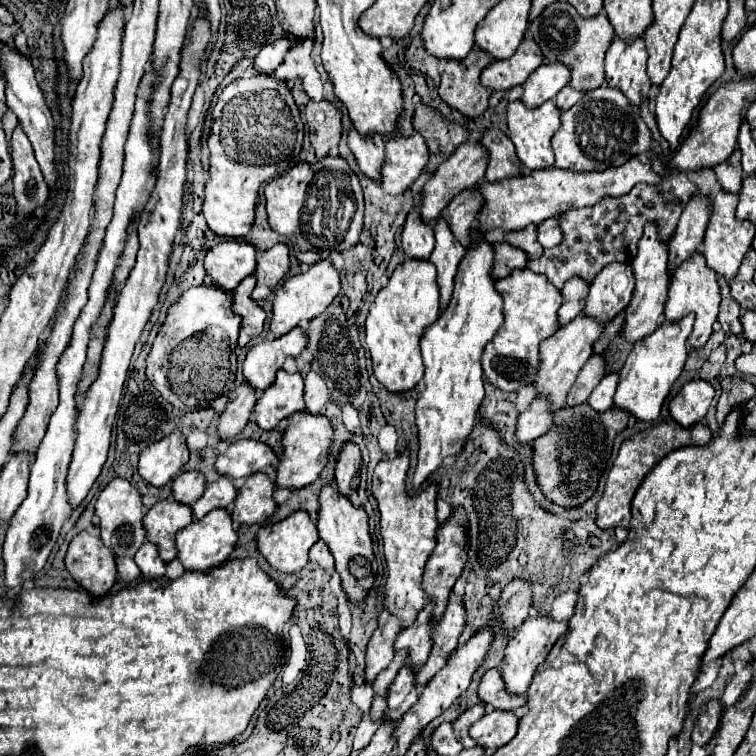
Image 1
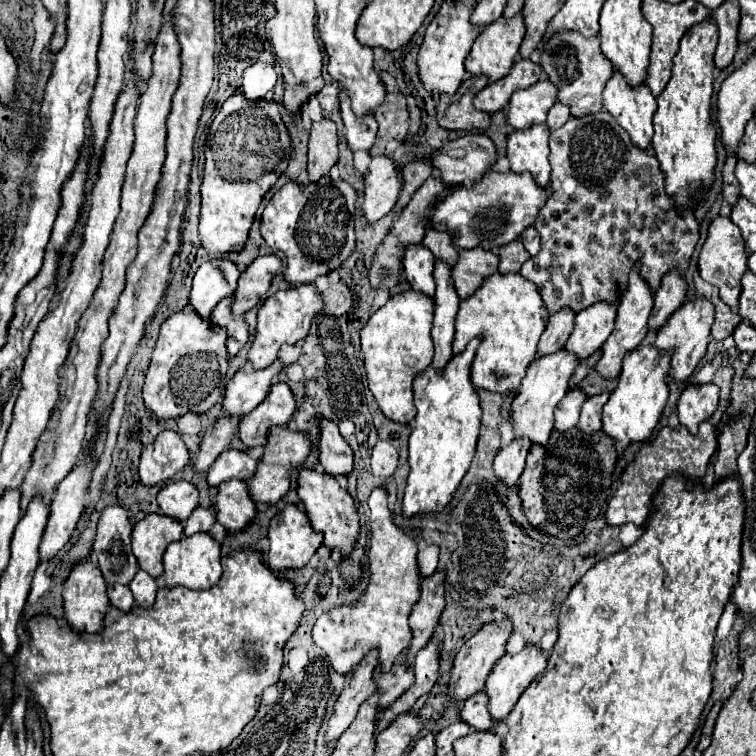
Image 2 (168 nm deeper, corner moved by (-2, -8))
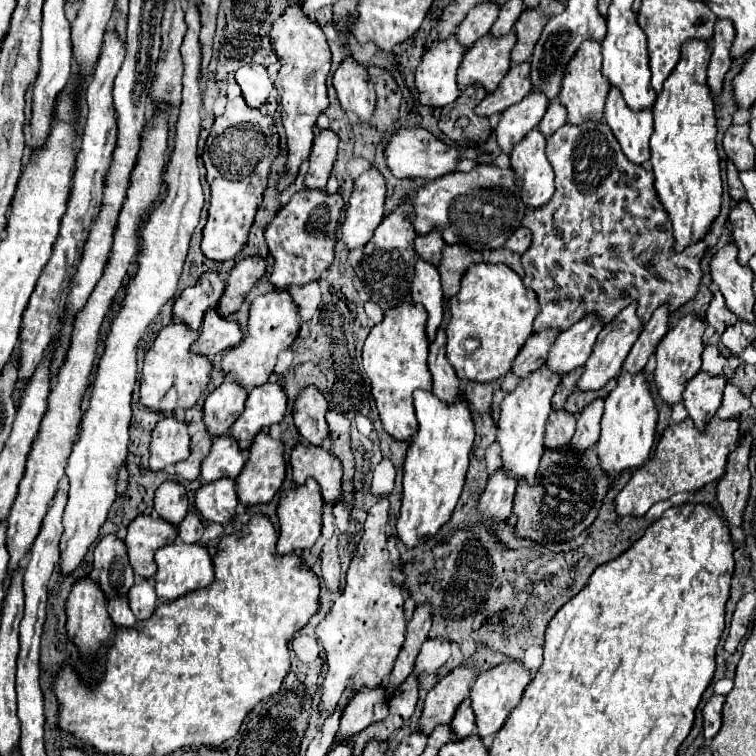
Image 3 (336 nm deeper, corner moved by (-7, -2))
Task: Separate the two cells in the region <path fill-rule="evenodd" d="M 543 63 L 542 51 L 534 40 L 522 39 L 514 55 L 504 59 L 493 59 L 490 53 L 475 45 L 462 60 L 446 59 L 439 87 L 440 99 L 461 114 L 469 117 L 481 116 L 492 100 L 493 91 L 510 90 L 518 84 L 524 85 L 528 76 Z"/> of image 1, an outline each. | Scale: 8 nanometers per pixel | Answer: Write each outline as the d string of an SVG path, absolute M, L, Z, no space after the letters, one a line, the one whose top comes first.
M522 39L522 43L519 44L513 56L504 59L493 59L491 64L486 65L486 68L483 68L480 73L480 81L491 92L496 90L510 90L518 86L518 84L524 85L524 81L527 80L528 76L543 63L542 51L540 51L538 44L534 40Z
M478 45L462 60L446 59L439 87L443 103L469 117L483 115L492 92L481 83L480 73L492 60L490 53Z

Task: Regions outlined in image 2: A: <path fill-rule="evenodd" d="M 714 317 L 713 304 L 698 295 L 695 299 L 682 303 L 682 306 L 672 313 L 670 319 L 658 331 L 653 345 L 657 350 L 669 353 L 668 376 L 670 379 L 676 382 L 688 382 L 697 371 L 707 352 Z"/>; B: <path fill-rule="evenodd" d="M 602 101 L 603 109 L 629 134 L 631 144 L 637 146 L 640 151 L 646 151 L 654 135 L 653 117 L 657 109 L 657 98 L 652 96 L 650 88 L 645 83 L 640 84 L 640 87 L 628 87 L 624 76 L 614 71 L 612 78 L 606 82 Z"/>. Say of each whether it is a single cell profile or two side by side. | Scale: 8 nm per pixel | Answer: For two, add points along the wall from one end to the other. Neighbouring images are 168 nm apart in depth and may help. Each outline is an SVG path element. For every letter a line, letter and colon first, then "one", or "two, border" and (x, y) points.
A: one
B: one

